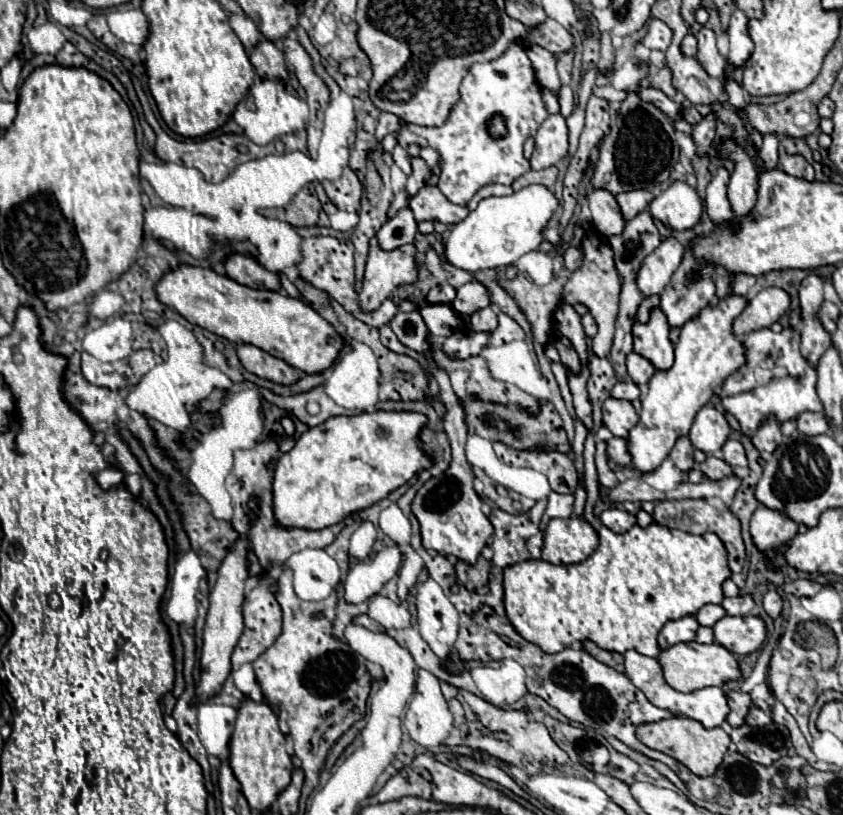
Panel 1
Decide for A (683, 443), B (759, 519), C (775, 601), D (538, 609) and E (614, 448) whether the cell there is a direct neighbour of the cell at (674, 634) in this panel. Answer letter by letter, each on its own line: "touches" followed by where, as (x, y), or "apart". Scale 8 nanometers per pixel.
A: apart
B: apart
C: apart
D: touches (665, 623)
E: apart

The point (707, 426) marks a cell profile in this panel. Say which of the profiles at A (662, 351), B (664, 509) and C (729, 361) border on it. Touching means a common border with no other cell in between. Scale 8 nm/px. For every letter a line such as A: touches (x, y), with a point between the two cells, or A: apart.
A: apart
B: apart
C: touches (694, 417)

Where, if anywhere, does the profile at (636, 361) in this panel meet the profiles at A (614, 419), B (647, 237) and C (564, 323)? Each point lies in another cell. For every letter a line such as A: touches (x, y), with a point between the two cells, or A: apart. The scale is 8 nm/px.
A: apart
B: touches (626, 364)
C: apart

